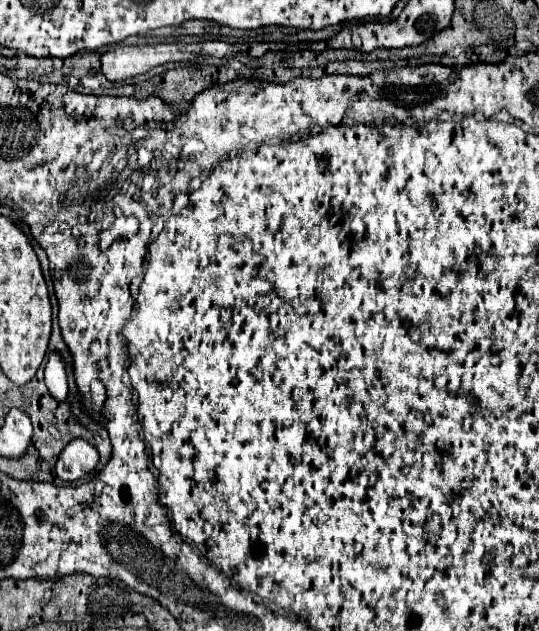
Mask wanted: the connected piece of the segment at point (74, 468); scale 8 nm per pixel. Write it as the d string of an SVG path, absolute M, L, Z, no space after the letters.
M74 439L58 457L58 477L76 481L92 473L98 465L98 451L84 439Z

